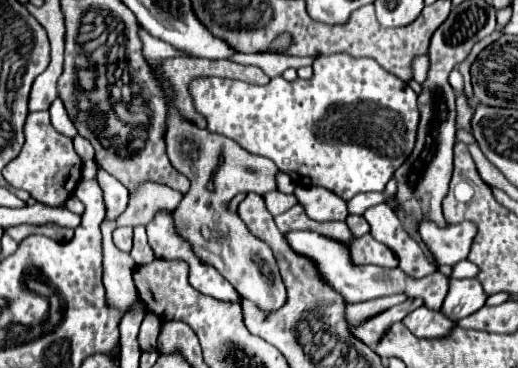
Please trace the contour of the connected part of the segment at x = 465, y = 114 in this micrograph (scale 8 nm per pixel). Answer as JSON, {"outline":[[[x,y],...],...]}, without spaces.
{"outline":[[[458,96],[456,98],[456,106],[458,106],[458,128],[460,130],[466,130],[466,132],[472,132],[470,130],[470,120],[472,120],[474,110],[466,104],[466,98],[464,96]]]}

